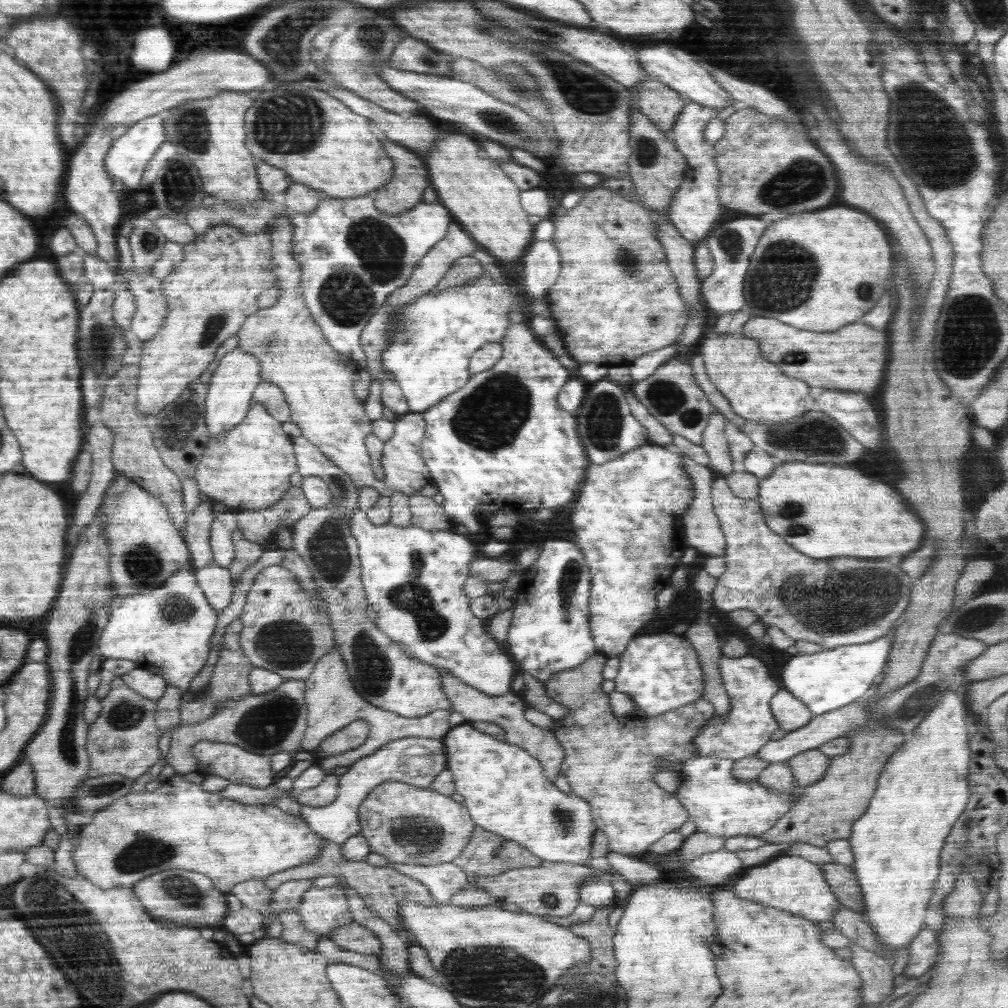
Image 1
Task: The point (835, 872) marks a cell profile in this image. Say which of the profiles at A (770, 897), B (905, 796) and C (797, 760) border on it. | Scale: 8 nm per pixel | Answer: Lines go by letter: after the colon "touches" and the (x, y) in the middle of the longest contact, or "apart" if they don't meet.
A: touches (829, 886)
B: touches (859, 888)
C: apart

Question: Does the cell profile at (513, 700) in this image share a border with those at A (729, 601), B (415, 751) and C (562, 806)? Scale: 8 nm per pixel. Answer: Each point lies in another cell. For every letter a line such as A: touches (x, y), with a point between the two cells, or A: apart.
A: apart
B: apart
C: touches (532, 756)

